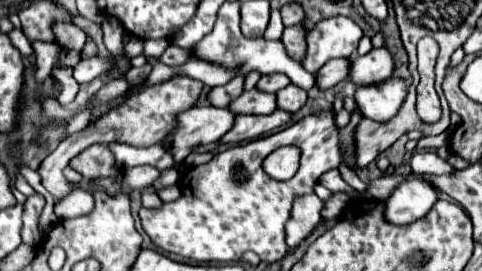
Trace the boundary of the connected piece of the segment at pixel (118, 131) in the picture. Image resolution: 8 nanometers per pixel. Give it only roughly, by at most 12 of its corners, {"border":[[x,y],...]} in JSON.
{"border":[[173,77],[131,95],[95,125],[67,137],[38,168],[67,197],[63,169],[93,143],[161,143],[201,81]]}

